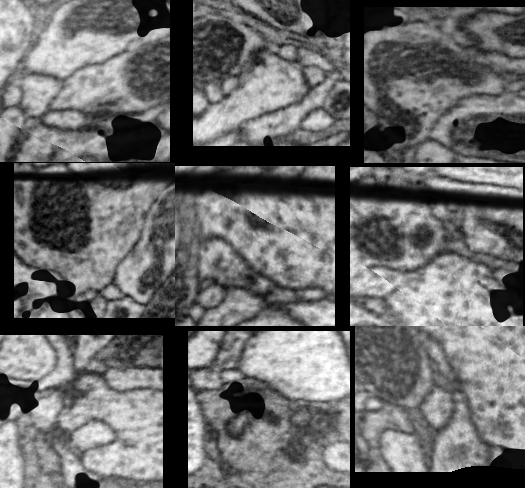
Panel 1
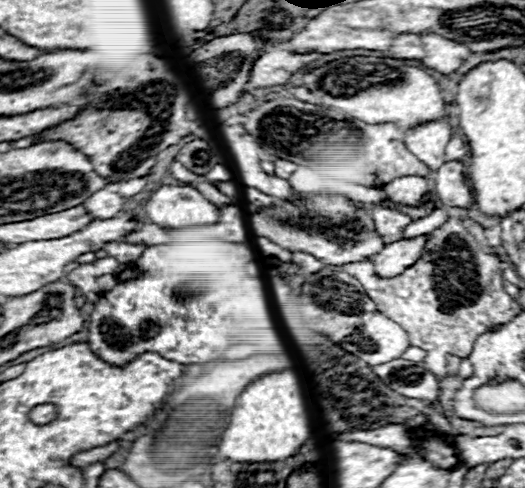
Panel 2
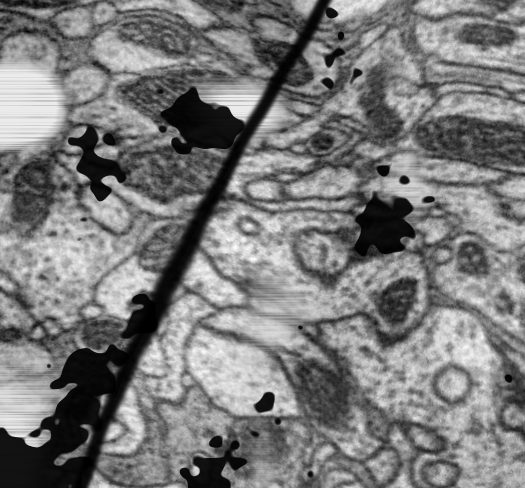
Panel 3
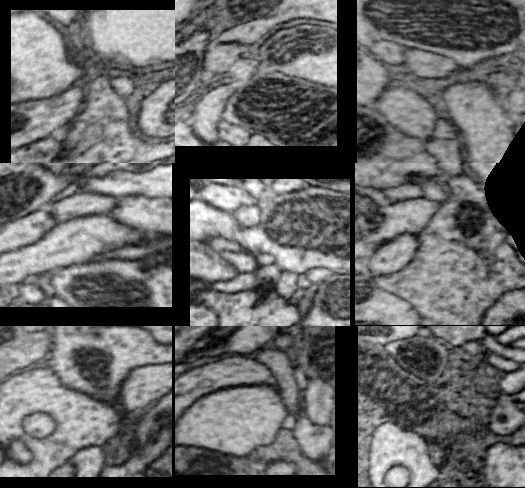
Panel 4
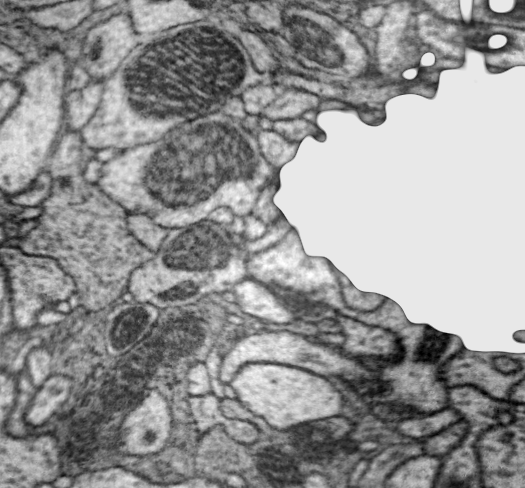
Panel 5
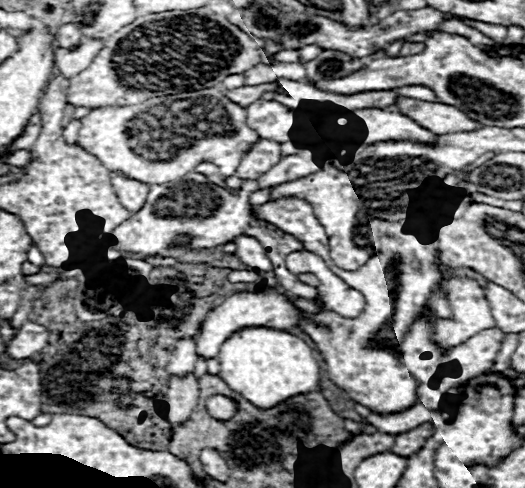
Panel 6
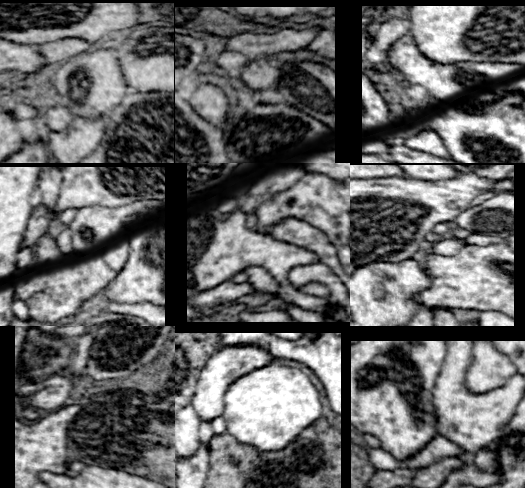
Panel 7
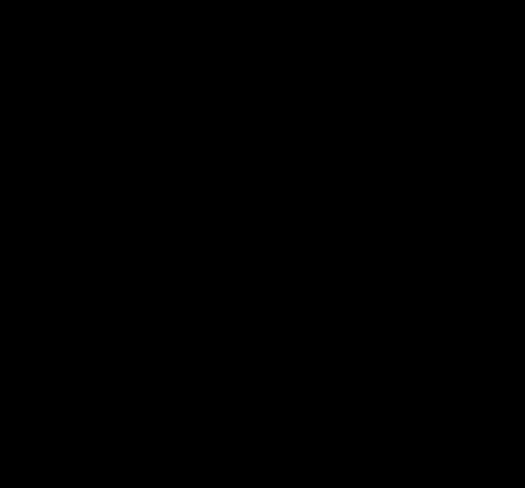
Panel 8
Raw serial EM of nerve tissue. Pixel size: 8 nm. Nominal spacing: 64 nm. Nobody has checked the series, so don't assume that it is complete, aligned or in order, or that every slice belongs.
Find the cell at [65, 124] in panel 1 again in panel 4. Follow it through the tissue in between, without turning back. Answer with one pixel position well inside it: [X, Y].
[432, 191]

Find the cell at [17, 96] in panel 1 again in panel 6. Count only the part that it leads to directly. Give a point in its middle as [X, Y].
[68, 37]

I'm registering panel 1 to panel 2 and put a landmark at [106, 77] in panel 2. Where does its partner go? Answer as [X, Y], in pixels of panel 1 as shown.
[437, 35]

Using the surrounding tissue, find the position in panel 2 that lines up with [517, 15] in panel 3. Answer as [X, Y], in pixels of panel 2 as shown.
[8, 54]

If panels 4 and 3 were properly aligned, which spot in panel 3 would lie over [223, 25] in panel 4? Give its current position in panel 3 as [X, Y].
[250, 21]

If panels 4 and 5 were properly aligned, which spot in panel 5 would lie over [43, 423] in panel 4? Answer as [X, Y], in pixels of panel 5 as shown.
[503, 366]

